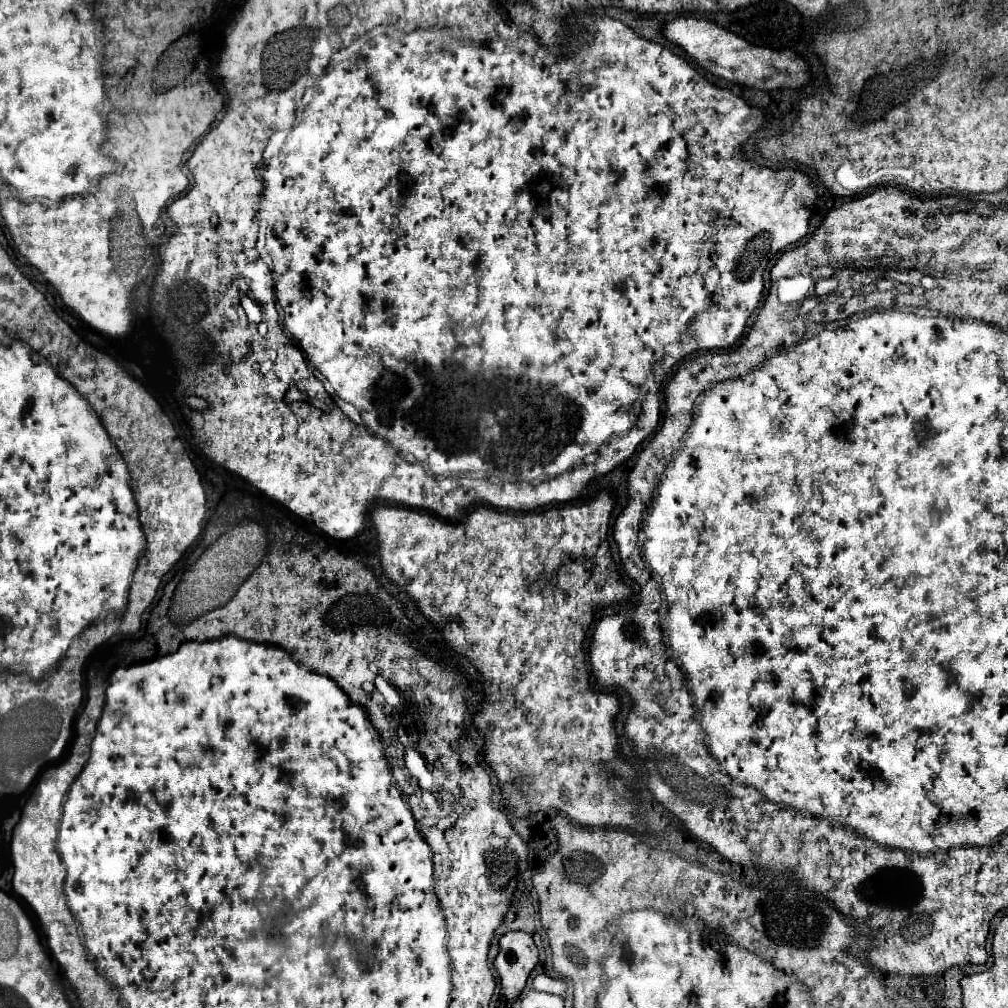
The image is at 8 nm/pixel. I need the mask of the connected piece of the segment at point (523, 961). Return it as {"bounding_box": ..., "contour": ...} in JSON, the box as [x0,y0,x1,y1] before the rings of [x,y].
{"bounding_box":[493,931,537,1003],"contour":[[[507,931],[499,939],[499,953],[493,967],[501,977],[501,993],[513,1003],[525,989],[525,981],[537,965],[537,947],[529,933]]]}

